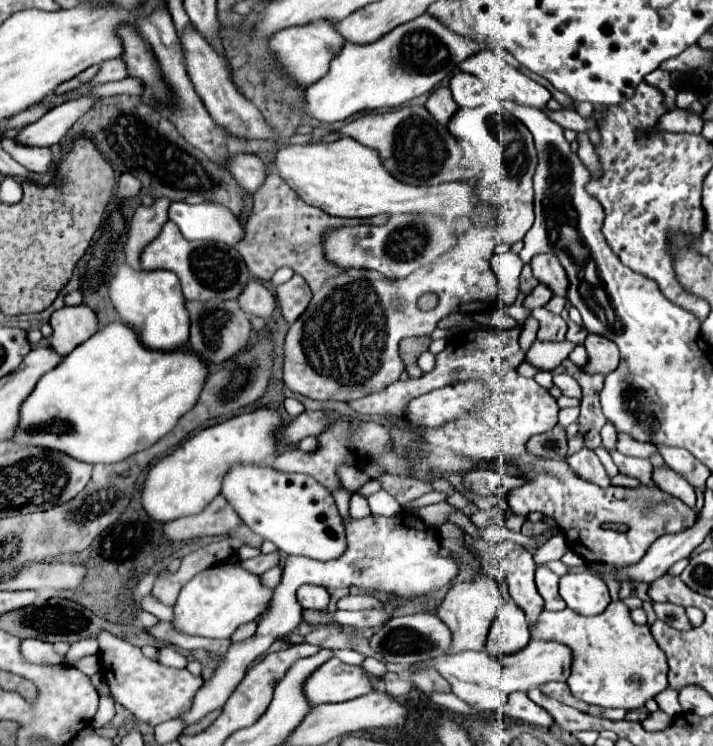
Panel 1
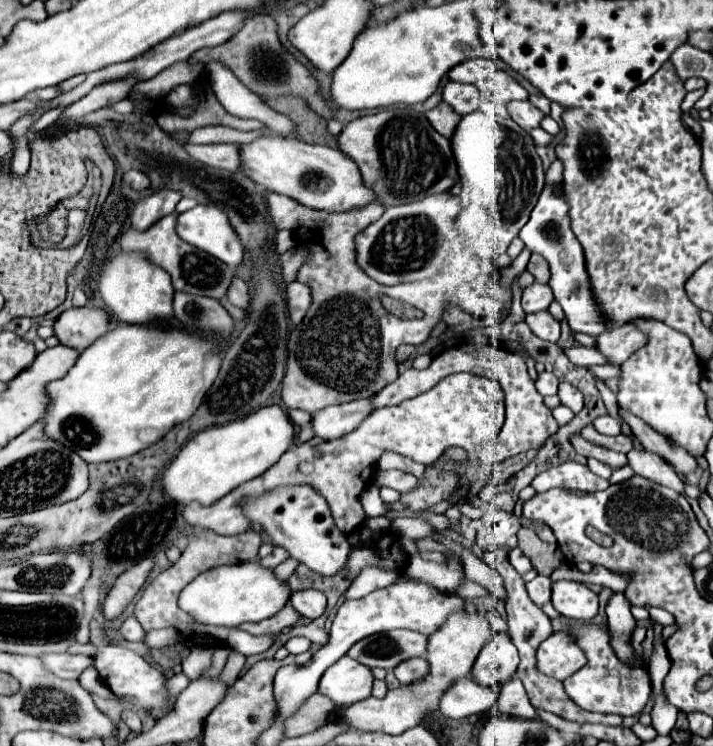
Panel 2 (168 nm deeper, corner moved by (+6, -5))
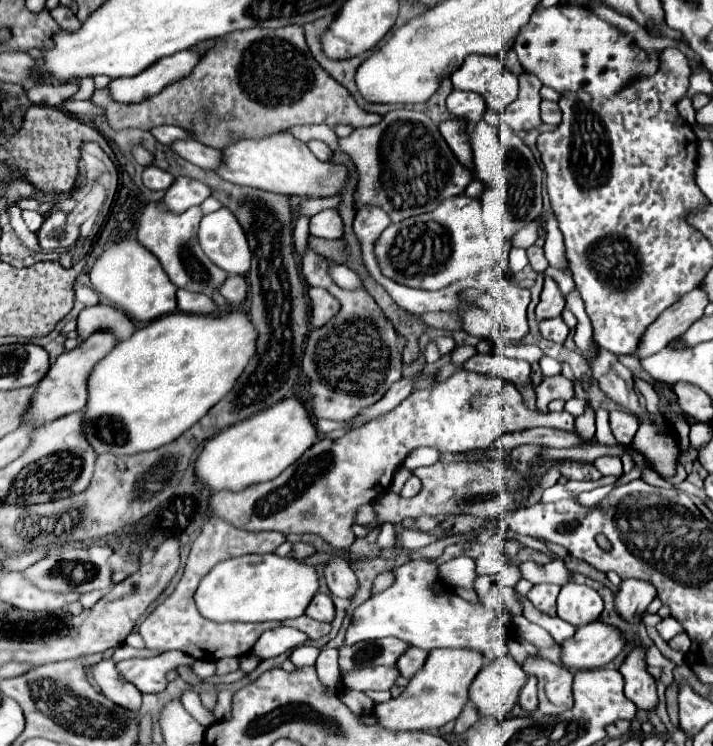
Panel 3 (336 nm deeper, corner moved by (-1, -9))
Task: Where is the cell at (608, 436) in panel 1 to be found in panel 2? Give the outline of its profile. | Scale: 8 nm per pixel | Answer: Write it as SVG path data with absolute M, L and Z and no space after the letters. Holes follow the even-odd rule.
M602 415L600 419L596 419L594 427L604 435L620 435L620 421L610 415Z

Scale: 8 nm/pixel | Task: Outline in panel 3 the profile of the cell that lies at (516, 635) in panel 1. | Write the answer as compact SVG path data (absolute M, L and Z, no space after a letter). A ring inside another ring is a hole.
M505 655L477 673L469 689L469 701L481 715L507 717L525 681L527 675L521 665L513 657Z

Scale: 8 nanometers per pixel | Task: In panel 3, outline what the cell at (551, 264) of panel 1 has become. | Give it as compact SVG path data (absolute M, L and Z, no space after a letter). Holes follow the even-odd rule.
M535 245L529 247L529 249L527 249L527 257L529 257L529 265L531 265L537 273L545 273L545 269L549 267L549 261L545 259L541 247L535 247Z

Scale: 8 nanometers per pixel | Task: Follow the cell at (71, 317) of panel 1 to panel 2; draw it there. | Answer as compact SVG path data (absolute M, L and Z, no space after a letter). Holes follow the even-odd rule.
M72 307L64 311L56 325L56 337L62 345L84 351L110 327L110 313L100 307Z

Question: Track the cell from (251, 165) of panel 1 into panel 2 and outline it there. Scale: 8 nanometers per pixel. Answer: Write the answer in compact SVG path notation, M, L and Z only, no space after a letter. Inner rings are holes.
M186 143L184 149L188 151L188 155L192 155L192 159L196 159L204 165L210 165L210 167L218 167L218 169L226 169L226 171L238 171L238 167L240 167L238 149L232 143L216 143L216 145Z

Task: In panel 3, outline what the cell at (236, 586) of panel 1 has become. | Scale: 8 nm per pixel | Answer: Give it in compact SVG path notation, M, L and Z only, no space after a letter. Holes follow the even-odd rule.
M273 553L243 555L217 563L211 573L201 579L195 591L195 603L205 619L217 623L261 623L275 621L273 617L281 617L279 621L285 621L283 617L295 619L305 613L305 607L317 593L317 587L319 581L315 567L307 567L291 557L277 557Z

